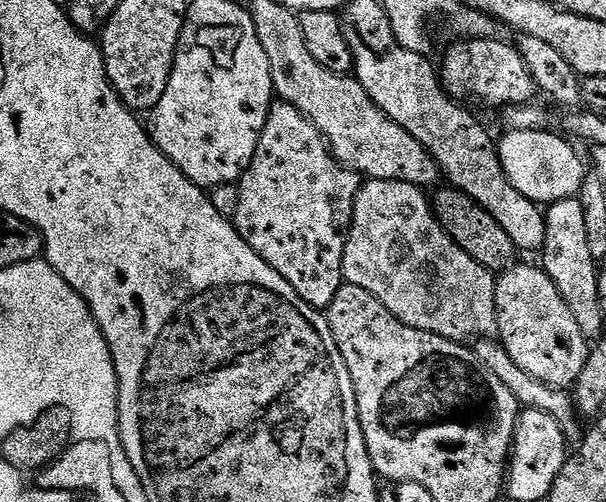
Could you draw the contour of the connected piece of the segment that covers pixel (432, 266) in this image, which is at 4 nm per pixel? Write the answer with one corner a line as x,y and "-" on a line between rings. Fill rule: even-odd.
357,201
352,204
352,223
348,226
346,240
344,243
344,258
342,259
344,268
344,280
354,287
362,287
362,291
370,291
374,299
378,299
387,307
388,311
395,315
401,323
414,327
418,331
433,333
439,337
445,337
448,341
457,343
467,343
473,339
488,339
496,333
496,283
497,278
493,270
482,267
474,259
466,255
452,240
446,235
444,228
436,221
436,216
432,212
430,205
359,205

